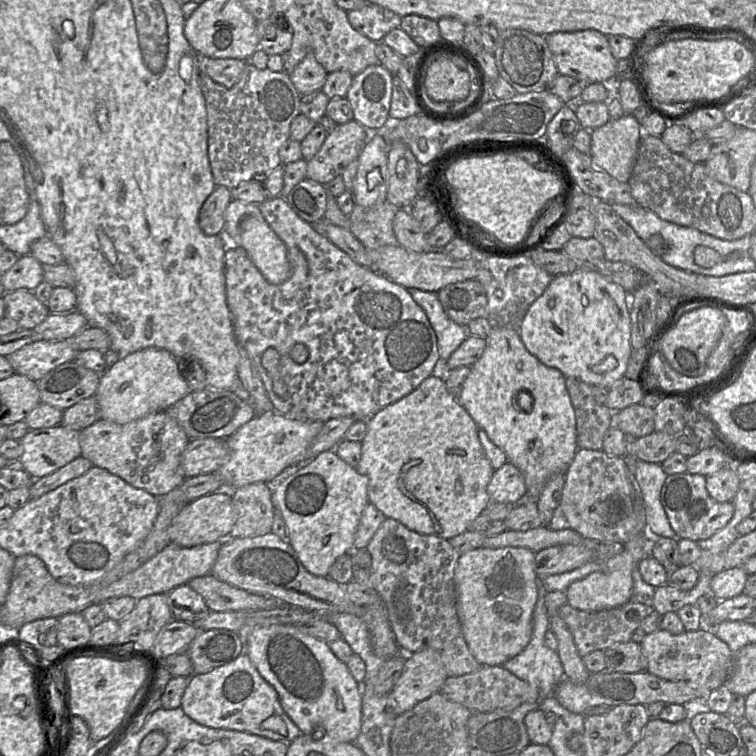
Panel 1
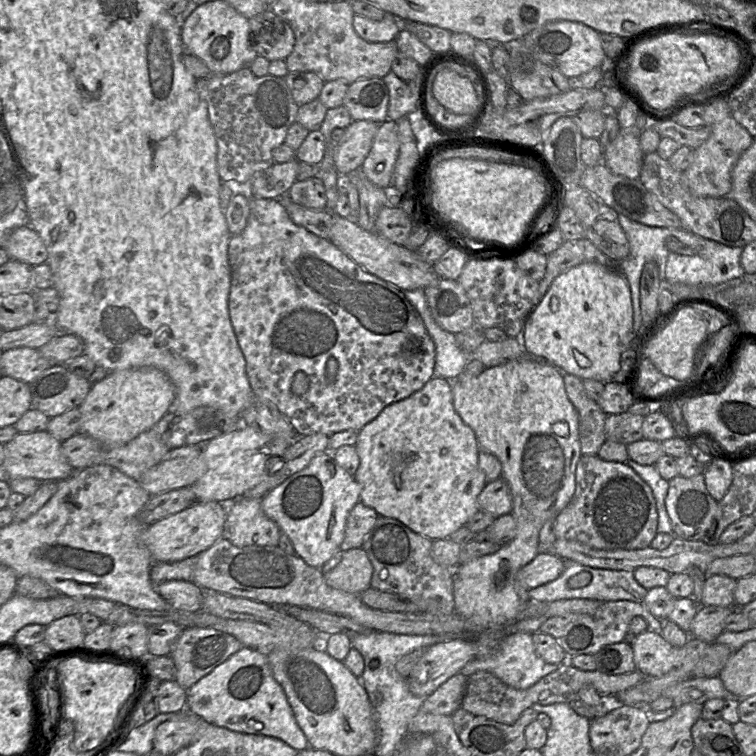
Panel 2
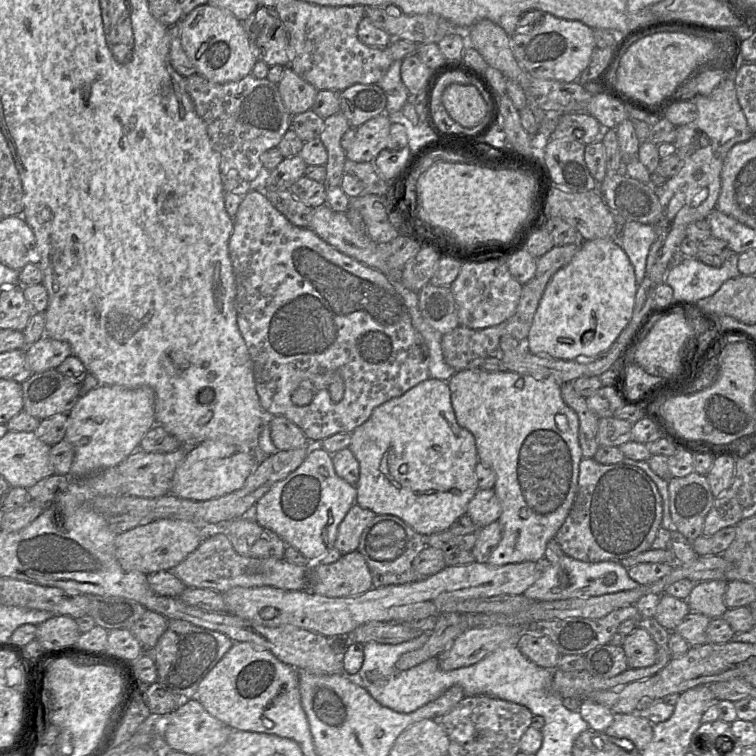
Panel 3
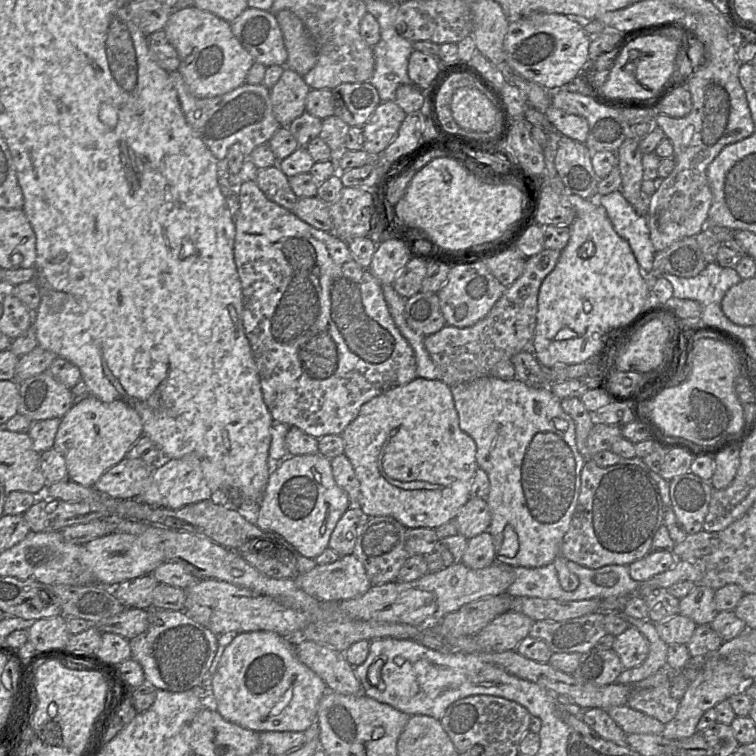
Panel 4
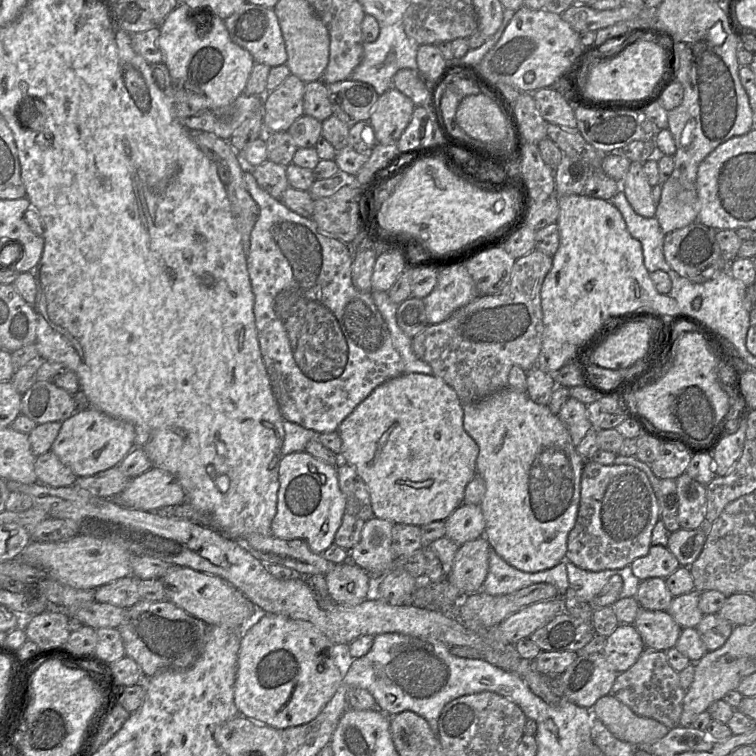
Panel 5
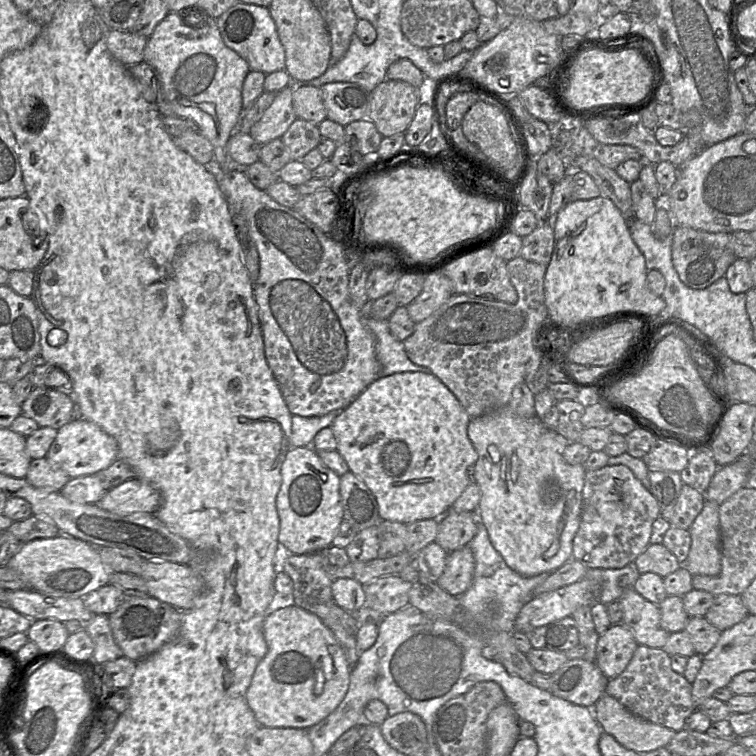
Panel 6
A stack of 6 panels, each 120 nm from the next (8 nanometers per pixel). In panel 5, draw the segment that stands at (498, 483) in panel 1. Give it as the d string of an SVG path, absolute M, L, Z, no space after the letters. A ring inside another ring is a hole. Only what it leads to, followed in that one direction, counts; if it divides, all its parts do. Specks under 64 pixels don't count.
M463 503L444 522L445 537L459 546L484 536L485 519L480 505Z

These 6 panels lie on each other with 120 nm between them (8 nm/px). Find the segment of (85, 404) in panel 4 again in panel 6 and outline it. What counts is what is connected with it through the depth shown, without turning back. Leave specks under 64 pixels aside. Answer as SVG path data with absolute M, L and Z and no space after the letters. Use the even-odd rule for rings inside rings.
M87 419L72 420L58 429L47 458L65 471L70 478L95 475L118 459L118 444L96 423Z

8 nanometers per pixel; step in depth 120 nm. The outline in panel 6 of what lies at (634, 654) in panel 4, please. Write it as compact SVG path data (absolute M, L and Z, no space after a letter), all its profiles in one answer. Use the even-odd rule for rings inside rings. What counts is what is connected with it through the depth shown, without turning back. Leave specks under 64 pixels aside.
M611 625L598 638L595 664L608 679L613 679L626 669L637 647L629 627Z

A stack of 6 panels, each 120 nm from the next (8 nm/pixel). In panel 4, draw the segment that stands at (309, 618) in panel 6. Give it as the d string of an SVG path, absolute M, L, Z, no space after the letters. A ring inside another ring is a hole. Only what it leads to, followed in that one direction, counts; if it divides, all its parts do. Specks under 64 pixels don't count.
M256 631L250 633L239 633L232 635L230 642L224 648L219 663L212 675L210 675L209 687L215 701L215 710L225 719L234 722L241 727L253 732L261 733L266 731L305 731L317 722L317 712L321 699L329 691L325 682L309 667L303 664L296 656L294 644L291 637L281 636L274 632Z

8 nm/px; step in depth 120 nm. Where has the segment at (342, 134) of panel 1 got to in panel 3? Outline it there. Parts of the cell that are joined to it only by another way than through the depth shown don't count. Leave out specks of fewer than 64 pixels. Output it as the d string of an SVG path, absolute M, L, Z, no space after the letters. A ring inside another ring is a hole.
M382 113L357 127L354 141L345 151L346 159L373 162L388 143L391 124L389 115Z

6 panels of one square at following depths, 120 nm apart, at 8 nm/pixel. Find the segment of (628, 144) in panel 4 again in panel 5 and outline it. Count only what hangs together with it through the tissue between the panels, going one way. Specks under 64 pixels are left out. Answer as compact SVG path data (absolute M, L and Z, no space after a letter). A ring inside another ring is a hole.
M631 162L629 170L622 180L621 190L634 211L645 218L655 217L656 207L652 198L652 187L649 184L643 163Z

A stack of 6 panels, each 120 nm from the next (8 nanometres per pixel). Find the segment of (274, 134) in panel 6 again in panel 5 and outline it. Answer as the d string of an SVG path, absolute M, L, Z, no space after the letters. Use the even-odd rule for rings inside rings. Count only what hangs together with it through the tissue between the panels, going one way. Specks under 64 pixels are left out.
M290 74L275 90L263 98L263 128L265 133L287 131L291 124L304 115L305 84Z

